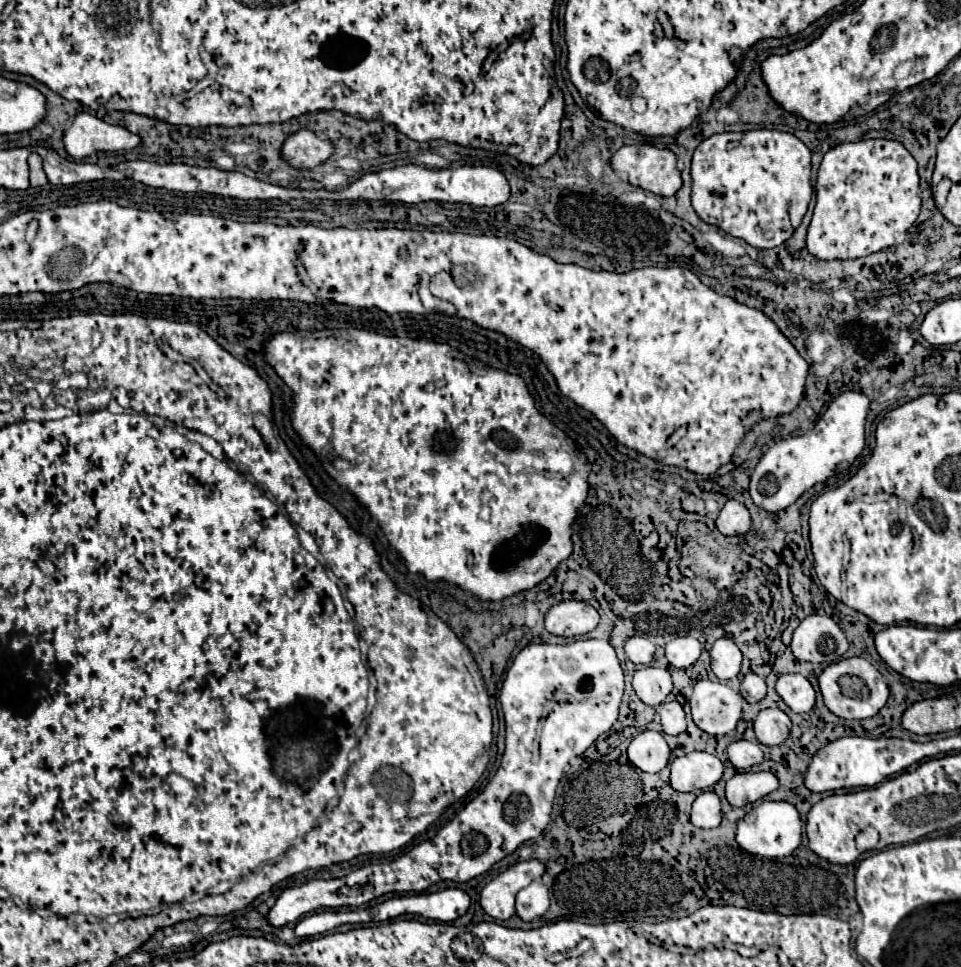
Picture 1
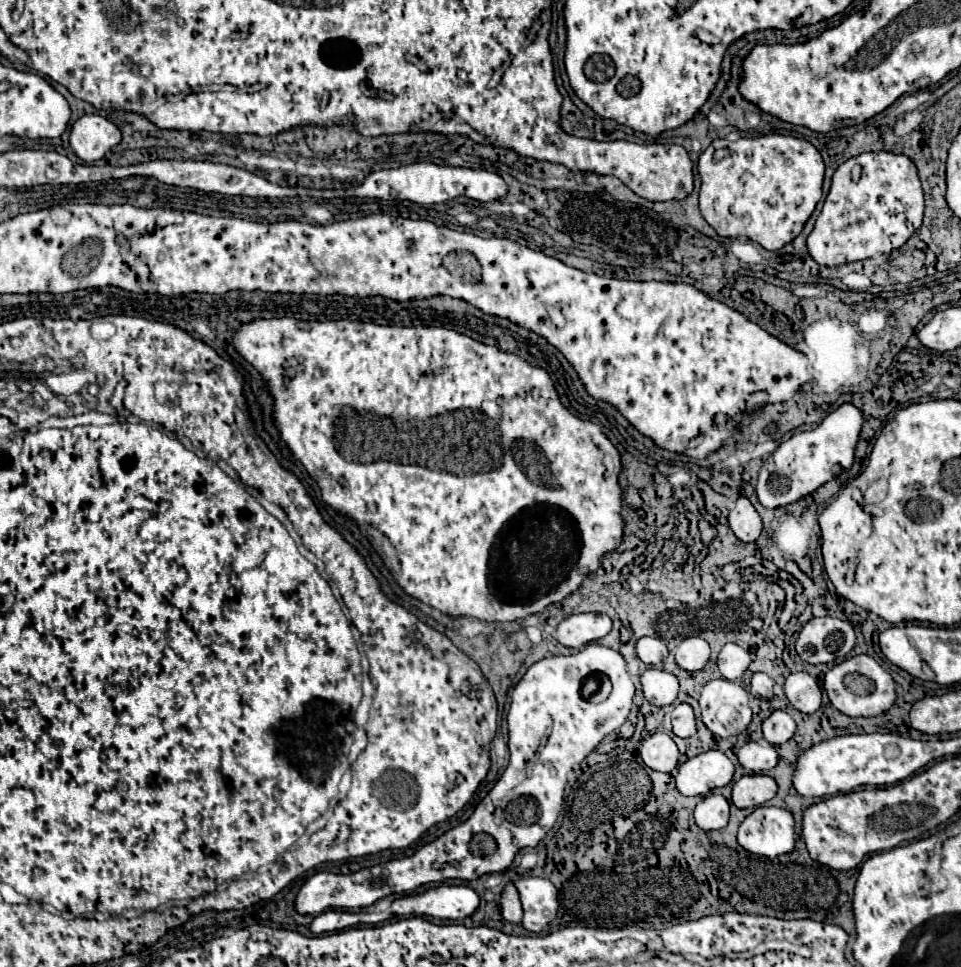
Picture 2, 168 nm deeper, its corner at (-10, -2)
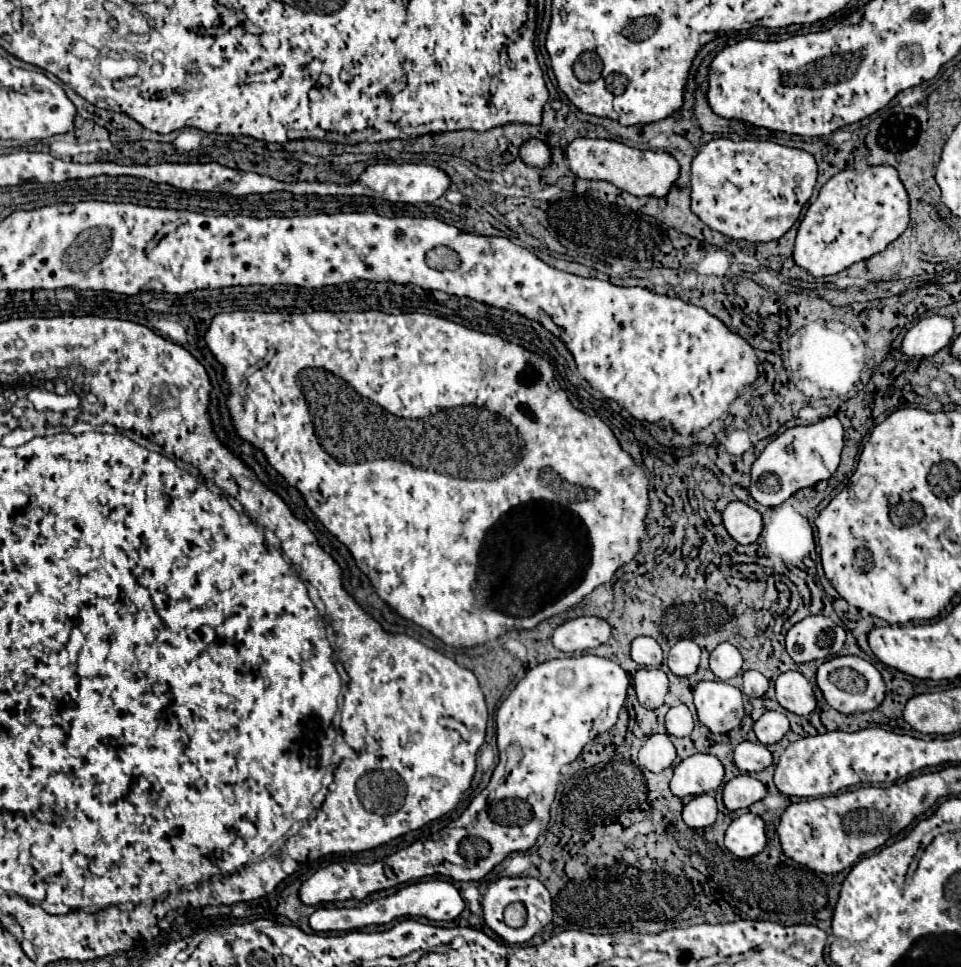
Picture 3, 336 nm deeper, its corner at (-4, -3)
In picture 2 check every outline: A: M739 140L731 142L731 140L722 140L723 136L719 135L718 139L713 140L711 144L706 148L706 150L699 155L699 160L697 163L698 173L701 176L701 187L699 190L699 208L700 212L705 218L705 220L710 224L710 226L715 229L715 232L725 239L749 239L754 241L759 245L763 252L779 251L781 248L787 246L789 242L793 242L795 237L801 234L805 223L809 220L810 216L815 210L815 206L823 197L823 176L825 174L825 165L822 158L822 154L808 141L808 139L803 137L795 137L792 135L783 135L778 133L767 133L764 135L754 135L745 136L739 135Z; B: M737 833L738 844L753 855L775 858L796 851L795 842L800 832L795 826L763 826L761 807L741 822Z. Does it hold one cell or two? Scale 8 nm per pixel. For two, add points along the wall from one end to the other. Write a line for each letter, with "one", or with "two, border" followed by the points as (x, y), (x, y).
A: one
B: one

